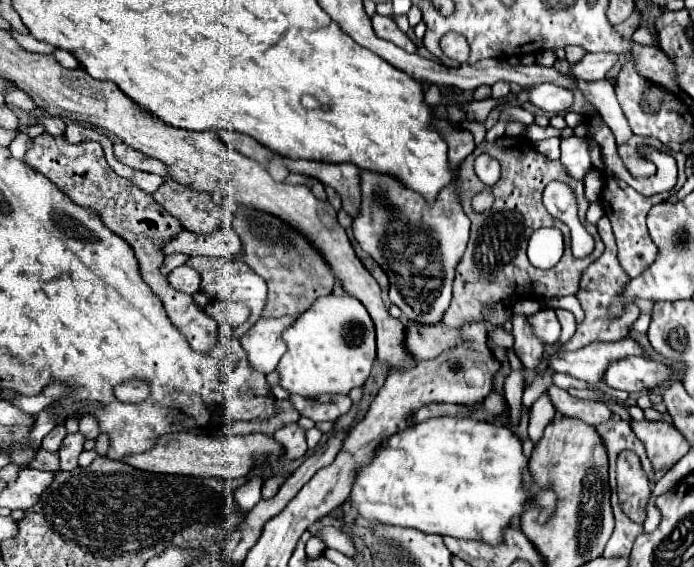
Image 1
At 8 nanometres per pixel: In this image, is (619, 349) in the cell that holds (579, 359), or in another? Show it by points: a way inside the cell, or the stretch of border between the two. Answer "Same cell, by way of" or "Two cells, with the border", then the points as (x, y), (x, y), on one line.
Same cell, by way of (599, 357)

